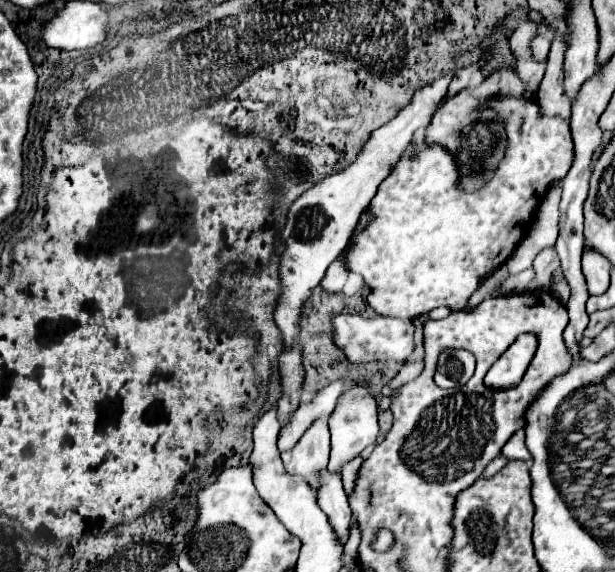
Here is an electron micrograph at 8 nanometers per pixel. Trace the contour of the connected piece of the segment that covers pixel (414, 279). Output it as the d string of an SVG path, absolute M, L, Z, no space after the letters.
M499 94L495 96L493 100L489 100L485 106L481 106L481 110L493 110L497 114L497 118L503 122L505 126L505 134L507 134L507 152L505 152L505 158L501 160L501 166L497 166L497 170L493 172L493 178L489 182L485 182L485 186L481 186L481 190L475 190L475 192L465 192L461 188L457 188L457 178L461 176L459 174L459 164L455 162L453 154L449 154L449 150L445 150L441 144L427 144L425 138L419 140L415 138L411 142L411 148L405 150L405 154L399 158L399 162L393 166L393 170L389 172L389 176L379 184L377 188L377 194L373 196L373 202L367 206L367 212L371 214L371 220L365 228L361 228L357 234L353 232L351 240L349 240L349 246L345 248L345 258L343 258L343 264L349 272L355 272L359 274L365 284L369 286L369 306L379 314L379 316L393 316L393 318L403 318L403 320L413 320L421 314L427 314L431 312L433 308L439 308L439 306L447 306L451 308L451 312L459 312L467 306L471 294L479 288L481 280L485 278L485 274L489 274L491 270L503 266L507 262L507 258L513 254L515 246L523 240L523 236L529 232L529 226L533 222L533 214L535 214L535 208L541 204L541 200L545 198L547 190L551 188L551 184L555 180L561 180L565 178L565 174L569 172L571 164L573 164L573 158L575 158L575 152L573 152L573 138L571 138L571 128L569 128L569 122L563 120L563 118L545 118L541 114L541 108L535 100L525 100L525 98L513 98L513 96L505 96L505 94Z

